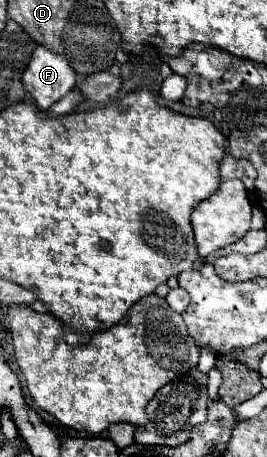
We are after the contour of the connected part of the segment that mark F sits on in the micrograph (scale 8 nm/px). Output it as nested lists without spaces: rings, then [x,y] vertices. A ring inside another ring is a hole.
[[[37,45],[21,79],[27,95],[41,109],[49,109],[77,85],[77,71],[67,57]]]

